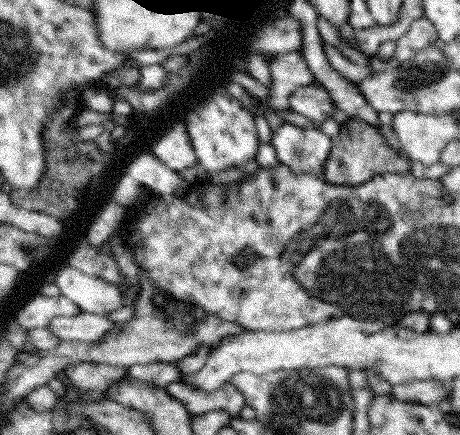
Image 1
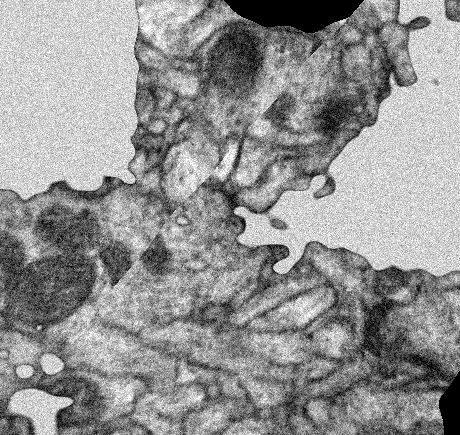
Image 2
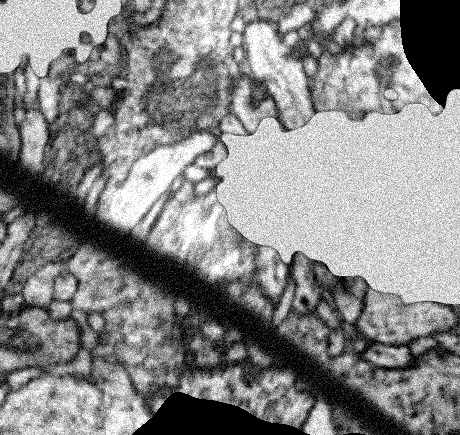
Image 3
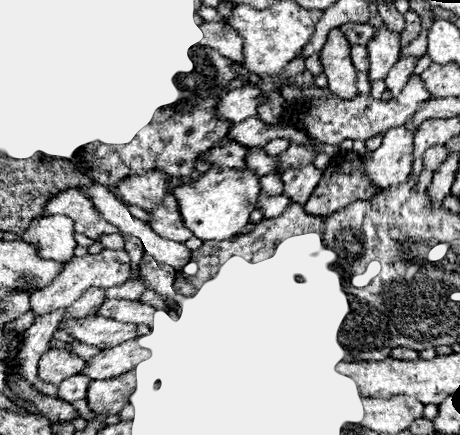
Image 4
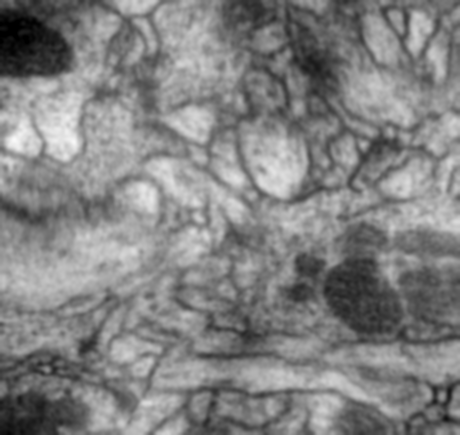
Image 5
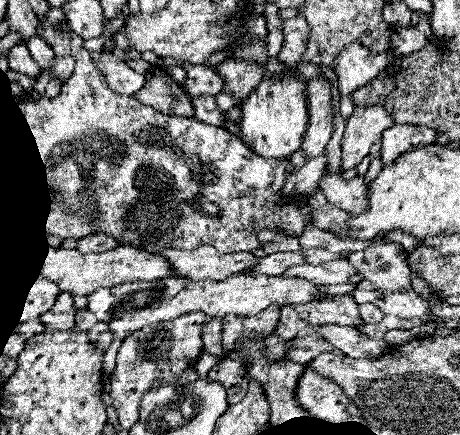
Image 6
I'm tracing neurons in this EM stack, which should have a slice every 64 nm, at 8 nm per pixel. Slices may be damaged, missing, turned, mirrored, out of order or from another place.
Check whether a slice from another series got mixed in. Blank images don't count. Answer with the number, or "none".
3

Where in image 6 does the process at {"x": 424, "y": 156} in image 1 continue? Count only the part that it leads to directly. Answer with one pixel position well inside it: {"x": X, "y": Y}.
{"x": 120, "y": 78}

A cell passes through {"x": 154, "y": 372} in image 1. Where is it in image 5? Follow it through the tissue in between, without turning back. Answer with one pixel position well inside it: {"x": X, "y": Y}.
{"x": 177, "y": 432}

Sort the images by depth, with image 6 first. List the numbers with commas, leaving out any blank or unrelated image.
6, 5, 4, 2, 1

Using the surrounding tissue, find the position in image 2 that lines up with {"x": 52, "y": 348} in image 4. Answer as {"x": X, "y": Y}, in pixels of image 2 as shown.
{"x": 338, "y": 322}

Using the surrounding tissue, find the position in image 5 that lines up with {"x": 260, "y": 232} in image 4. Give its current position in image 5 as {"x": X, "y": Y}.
{"x": 314, "y": 199}

